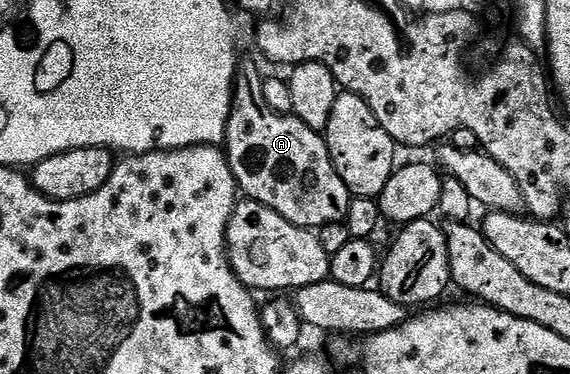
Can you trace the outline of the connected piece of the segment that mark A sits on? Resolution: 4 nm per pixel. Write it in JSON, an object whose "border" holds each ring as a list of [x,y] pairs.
{"border":[[[242,59],[238,63],[237,79],[233,82],[233,105],[223,145],[238,189],[248,199],[258,200],[300,228],[319,230],[328,224],[342,223],[349,213],[351,193],[331,162],[324,135],[304,124],[298,116],[273,112],[271,106],[267,106],[267,98],[263,98],[262,79],[263,73],[257,69],[255,61]]]}

